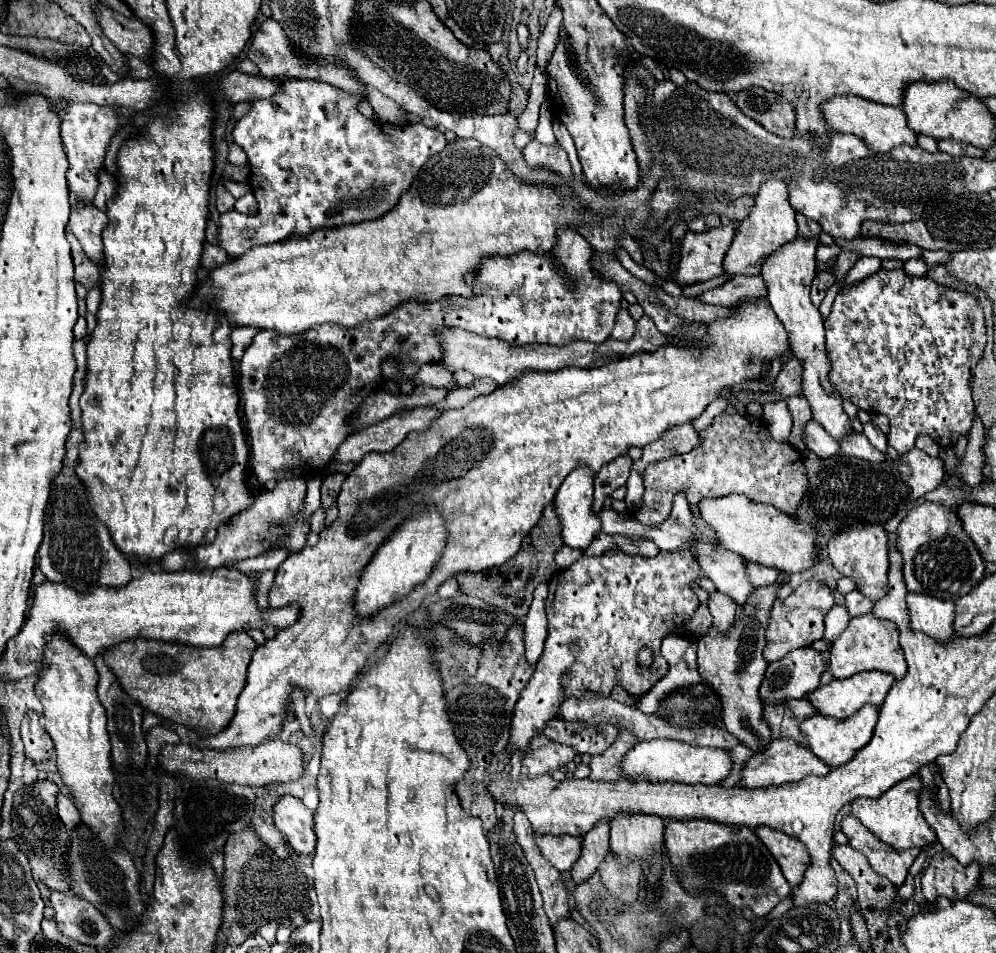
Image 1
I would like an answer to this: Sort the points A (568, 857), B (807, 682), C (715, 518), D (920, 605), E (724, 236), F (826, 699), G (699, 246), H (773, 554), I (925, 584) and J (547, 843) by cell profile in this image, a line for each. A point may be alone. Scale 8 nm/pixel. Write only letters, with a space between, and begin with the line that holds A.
A J
B
C H
D
E G
F
I

